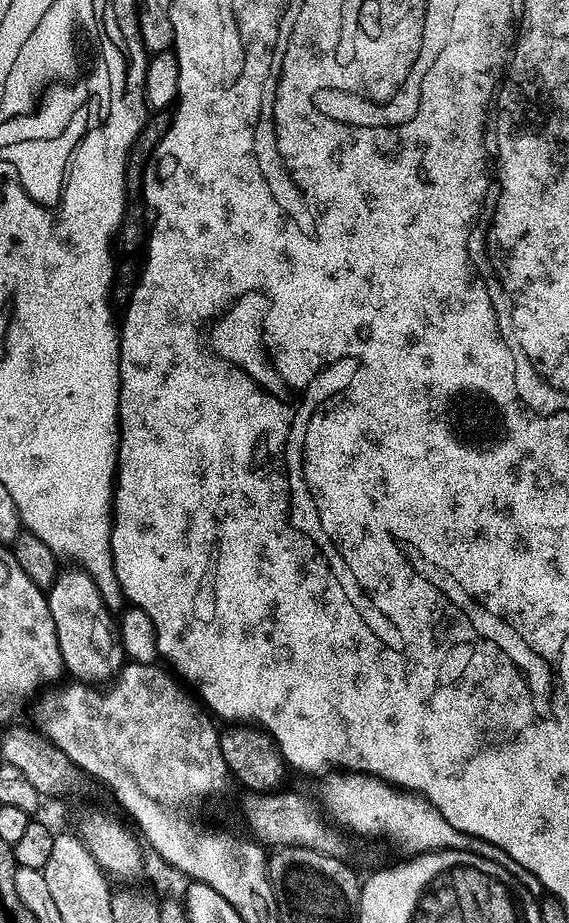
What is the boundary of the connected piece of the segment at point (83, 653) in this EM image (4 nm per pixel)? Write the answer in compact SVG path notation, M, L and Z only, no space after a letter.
M68 566L68 569L61 569L57 573L56 580L46 595L55 632L58 634L59 652L62 654L65 669L70 674L72 672L75 679L85 683L100 684L111 681L124 666L126 657L119 641L115 617L111 616L106 606L106 598L98 590L97 584L85 570Z

